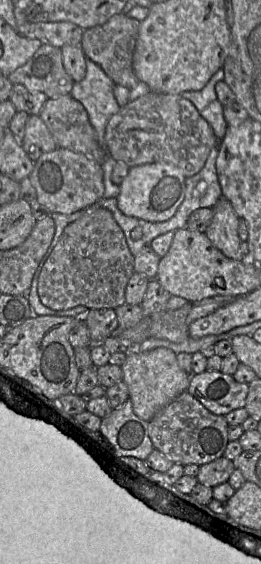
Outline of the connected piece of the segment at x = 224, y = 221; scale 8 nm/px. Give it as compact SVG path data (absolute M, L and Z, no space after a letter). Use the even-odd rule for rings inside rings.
M221 196L212 209L213 217L204 233L226 257L233 260L244 259L245 256L240 251L238 237L239 216L231 203Z

